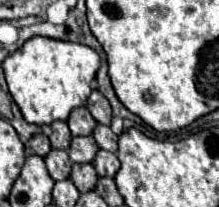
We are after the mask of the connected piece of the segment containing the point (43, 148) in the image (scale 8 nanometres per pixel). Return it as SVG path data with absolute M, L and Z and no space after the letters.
M37 134L37 136L33 136L33 138L29 140L29 146L31 146L33 154L37 154L37 156L45 156L45 154L49 154L49 150L51 150L49 138L47 138L45 134Z

